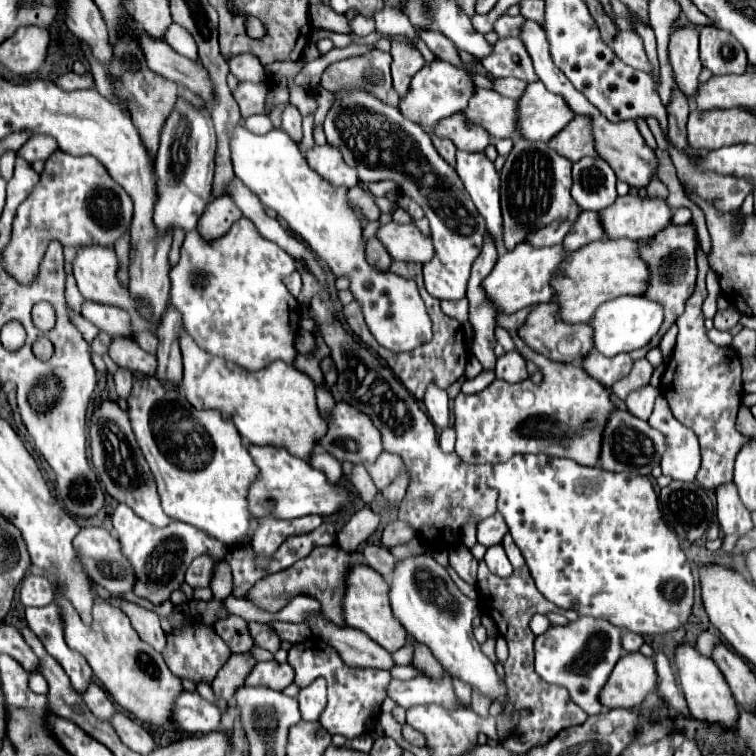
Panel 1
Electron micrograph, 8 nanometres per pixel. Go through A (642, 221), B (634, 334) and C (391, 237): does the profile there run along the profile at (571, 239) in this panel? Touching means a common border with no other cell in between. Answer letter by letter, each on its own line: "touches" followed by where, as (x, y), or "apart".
A: touches (601, 224)
B: apart
C: apart

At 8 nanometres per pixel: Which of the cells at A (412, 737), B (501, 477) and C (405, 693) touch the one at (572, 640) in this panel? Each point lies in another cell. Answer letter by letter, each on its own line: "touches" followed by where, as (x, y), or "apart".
A: apart
B: touches (603, 618)
C: apart

